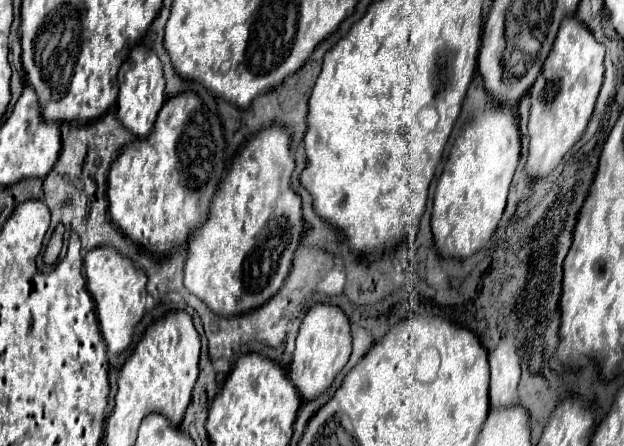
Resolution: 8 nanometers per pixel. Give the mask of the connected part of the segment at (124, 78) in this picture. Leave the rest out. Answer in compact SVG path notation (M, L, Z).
M138 44L130 50L130 56L126 58L126 62L120 68L118 74L118 120L124 124L124 128L128 128L130 132L134 132L136 136L148 136L154 128L158 110L162 108L166 94L164 94L164 74L162 74L162 64L156 56L154 50Z

